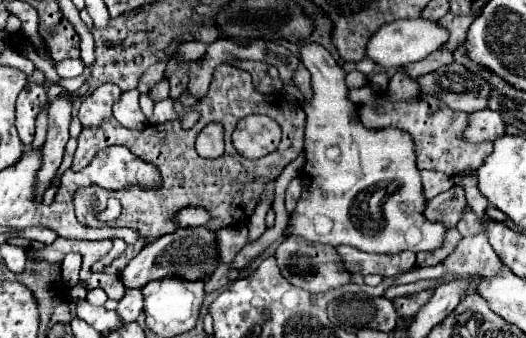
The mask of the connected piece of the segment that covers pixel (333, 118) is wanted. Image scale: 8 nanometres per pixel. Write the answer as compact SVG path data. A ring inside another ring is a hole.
M304 43L300 57L312 75L314 95L302 105L306 113L306 175L302 197L288 221L286 233L334 247L352 245L366 253L396 255L402 251L440 249L446 227L422 215L428 199L422 193L412 137L394 127L366 133L356 115L356 105L348 99L348 87L344 83L346 71L318 43ZM372 203L376 211L372 211ZM316 215L332 219L334 225L328 235L314 233L312 219Z

